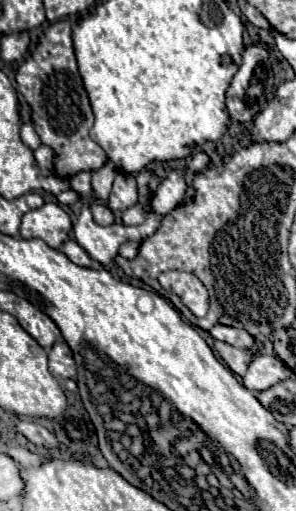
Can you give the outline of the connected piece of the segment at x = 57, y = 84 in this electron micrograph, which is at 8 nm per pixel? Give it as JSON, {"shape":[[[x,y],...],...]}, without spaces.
{"shape":[[[58,20],[40,34],[34,50],[20,64],[16,78],[18,92],[32,108],[32,122],[36,134],[40,136],[42,144],[50,146],[56,152],[56,174],[60,178],[72,178],[78,172],[94,172],[102,168],[108,156],[90,138],[94,114],[82,78],[78,74],[72,48],[72,26],[68,20]]]}

